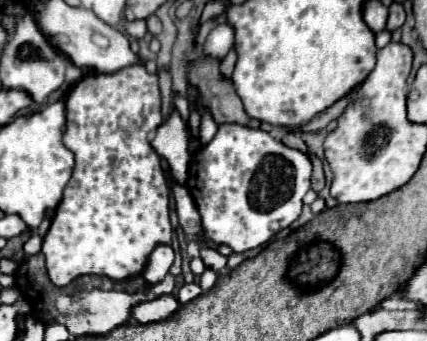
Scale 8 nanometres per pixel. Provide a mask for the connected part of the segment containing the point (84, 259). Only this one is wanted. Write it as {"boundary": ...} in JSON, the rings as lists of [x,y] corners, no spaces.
{"boundary":[[[143,65],[123,67],[123,69],[115,71],[115,73],[87,75],[77,85],[73,85],[73,89],[69,91],[69,95],[65,99],[65,109],[67,109],[67,129],[65,129],[65,135],[63,135],[63,143],[75,155],[75,169],[73,169],[71,181],[67,183],[65,191],[63,191],[63,199],[61,199],[61,203],[55,209],[51,227],[49,227],[47,235],[43,237],[43,249],[41,251],[45,255],[47,275],[49,275],[51,283],[57,287],[69,285],[79,275],[105,275],[105,277],[109,277],[113,281],[123,281],[123,279],[135,277],[135,275],[143,273],[143,269],[147,267],[151,251],[157,245],[171,245],[171,237],[173,237],[173,227],[171,227],[171,221],[169,221],[169,185],[167,185],[165,173],[161,169],[161,159],[159,159],[159,155],[151,147],[151,137],[155,133],[155,127],[163,121],[157,75],[147,73],[147,69]]]}

